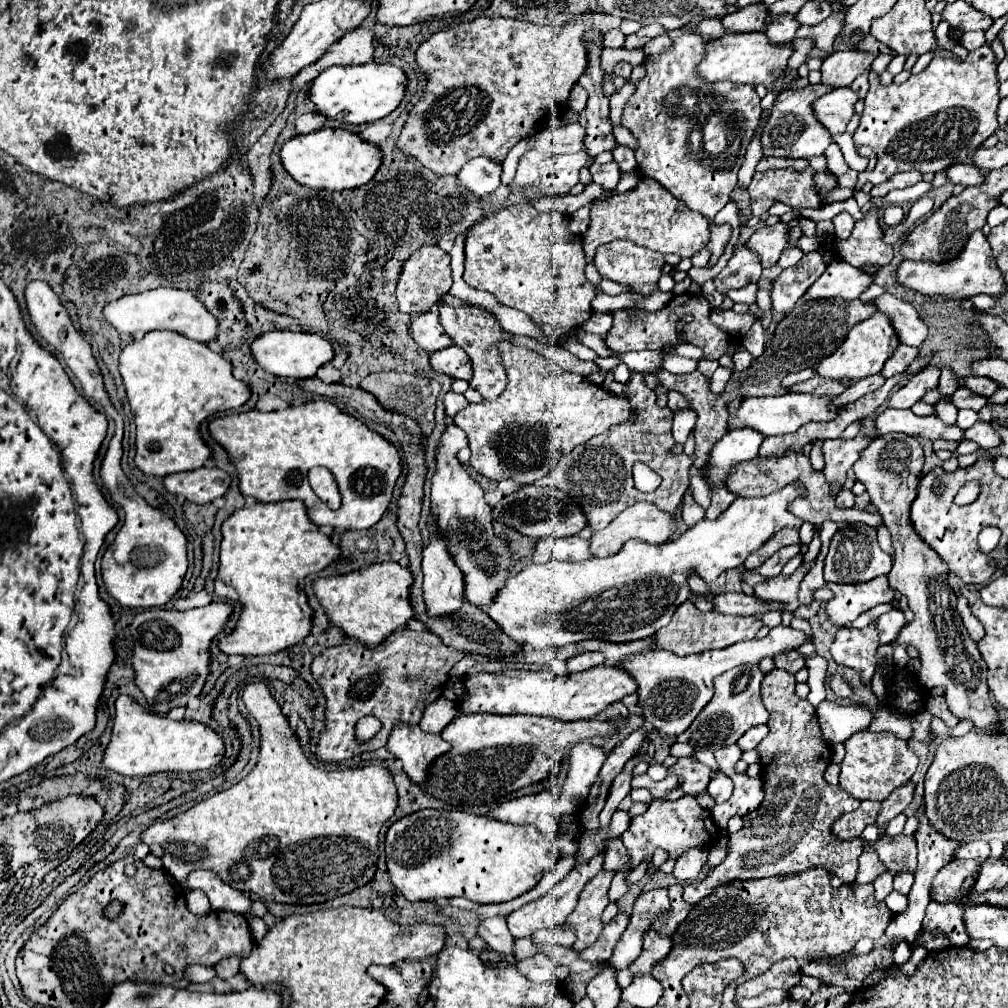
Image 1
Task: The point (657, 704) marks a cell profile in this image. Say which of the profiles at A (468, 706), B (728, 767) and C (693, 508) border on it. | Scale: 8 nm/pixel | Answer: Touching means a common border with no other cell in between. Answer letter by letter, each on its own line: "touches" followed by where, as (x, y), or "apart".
A: touches (632, 677)
B: apart
C: apart

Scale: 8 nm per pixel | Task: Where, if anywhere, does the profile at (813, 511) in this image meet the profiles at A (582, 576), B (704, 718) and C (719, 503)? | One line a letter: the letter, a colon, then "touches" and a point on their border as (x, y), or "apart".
A: touches (792, 500)
B: apart
C: touches (729, 489)

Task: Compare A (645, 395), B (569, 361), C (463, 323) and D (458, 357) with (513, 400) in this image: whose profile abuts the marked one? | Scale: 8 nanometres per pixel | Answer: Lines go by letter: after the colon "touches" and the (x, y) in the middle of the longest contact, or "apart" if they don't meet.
A: touches (583, 443)
B: touches (549, 358)
C: touches (504, 369)
D: apart

